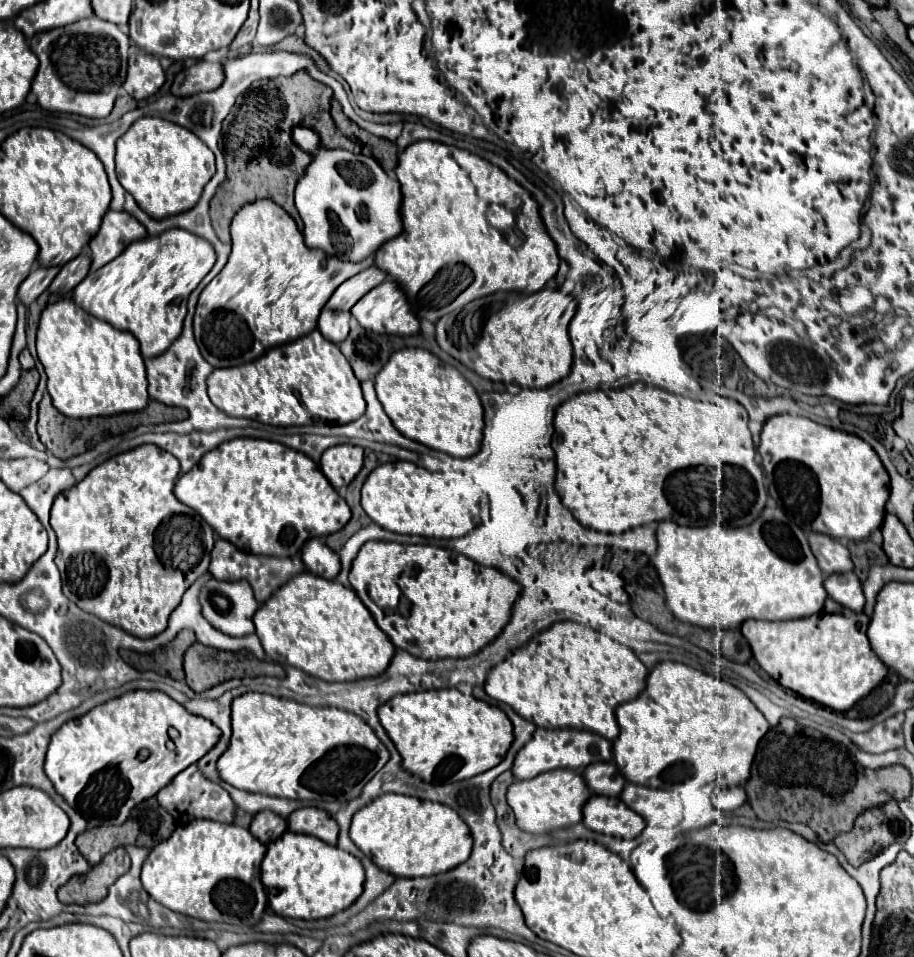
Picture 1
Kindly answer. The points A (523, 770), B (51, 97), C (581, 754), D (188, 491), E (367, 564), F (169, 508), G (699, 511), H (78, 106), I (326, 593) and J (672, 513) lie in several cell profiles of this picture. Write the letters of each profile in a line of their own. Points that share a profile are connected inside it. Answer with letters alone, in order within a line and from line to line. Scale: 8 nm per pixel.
A C
B H
D
E
F
G J
I

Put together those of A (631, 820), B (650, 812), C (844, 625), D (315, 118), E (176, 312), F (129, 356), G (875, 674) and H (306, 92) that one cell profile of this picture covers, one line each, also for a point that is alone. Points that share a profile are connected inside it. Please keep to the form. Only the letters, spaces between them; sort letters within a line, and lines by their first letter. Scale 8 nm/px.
A
B
C G
D H
E
F

